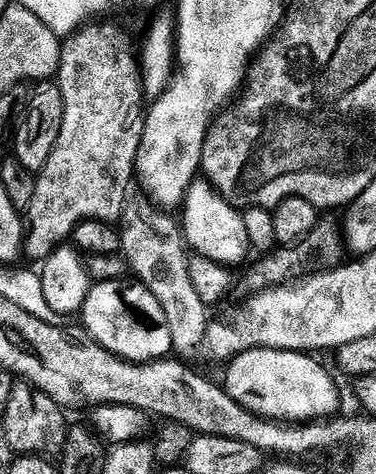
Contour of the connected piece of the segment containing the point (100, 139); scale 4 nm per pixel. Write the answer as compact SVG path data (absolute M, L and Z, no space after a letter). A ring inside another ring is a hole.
M87 22L75 33L65 36L61 44L56 84L63 95L63 123L47 164L36 175L38 184L30 195L30 208L24 211L24 255L27 260L45 261L73 236L76 226L86 220L102 220L109 224L121 220L125 189L136 175L135 163L142 148L139 123L144 115L140 55L136 43L134 47L124 28L114 23L100 23Z

